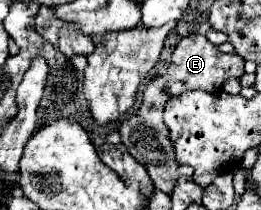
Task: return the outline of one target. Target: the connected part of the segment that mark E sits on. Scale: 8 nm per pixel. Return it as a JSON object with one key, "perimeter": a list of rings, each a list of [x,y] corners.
{"perimeter":[[[191,33],[187,37],[183,37],[179,41],[179,45],[175,47],[173,51],[173,61],[169,65],[169,69],[155,77],[143,91],[143,105],[141,109],[121,121],[119,125],[119,133],[121,133],[121,139],[123,139],[123,145],[127,147],[127,151],[133,155],[135,161],[139,161],[141,165],[147,167],[149,171],[149,177],[151,181],[155,183],[155,187],[163,193],[171,193],[175,189],[175,183],[179,177],[187,175],[191,177],[193,175],[193,169],[191,167],[183,167],[175,161],[175,153],[173,153],[173,143],[169,141],[169,131],[163,123],[163,107],[165,103],[179,95],[179,93],[185,93],[185,91],[195,91],[195,89],[203,89],[203,91],[209,91],[209,93],[217,93],[221,91],[223,83],[229,79],[229,77],[241,77],[245,71],[243,71],[243,65],[245,61],[239,57],[239,55],[225,55],[219,51],[217,45],[213,45],[205,35],[197,35],[197,33]]]}

